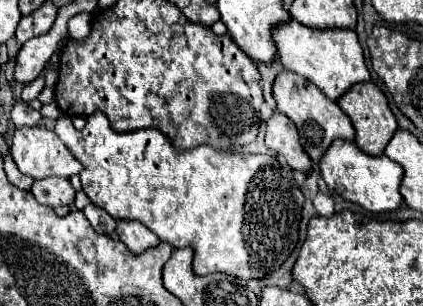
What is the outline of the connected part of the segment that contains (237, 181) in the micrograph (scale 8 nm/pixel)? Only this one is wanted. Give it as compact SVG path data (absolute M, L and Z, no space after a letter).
M101 111L89 115L87 125L81 131L73 127L67 115L61 115L55 121L55 133L83 163L81 183L91 203L105 209L115 219L141 221L171 247L191 247L195 251L193 269L197 275L227 273L237 279L263 279L279 269L297 247L301 223L297 211L303 209L303 193L293 179L293 169L273 155L239 155L231 151L217 151L209 145L177 151L157 129L139 129L129 133L113 131Z

